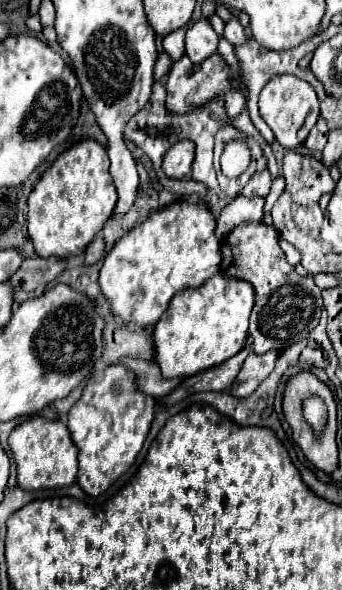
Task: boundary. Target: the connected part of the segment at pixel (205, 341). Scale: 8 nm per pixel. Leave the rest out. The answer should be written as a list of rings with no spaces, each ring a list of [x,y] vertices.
[[[222,273],[208,279],[202,287],[180,291],[172,297],[166,313],[154,327],[156,363],[166,379],[186,379],[202,369],[212,369],[228,361],[244,347],[248,319],[254,307],[254,289],[250,283]]]

